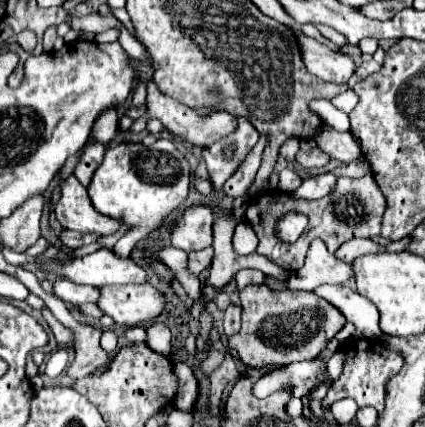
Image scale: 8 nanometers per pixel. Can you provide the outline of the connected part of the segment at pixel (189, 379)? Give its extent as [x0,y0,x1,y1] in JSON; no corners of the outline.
[174,363,200,411]

